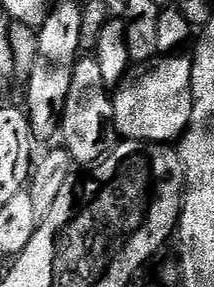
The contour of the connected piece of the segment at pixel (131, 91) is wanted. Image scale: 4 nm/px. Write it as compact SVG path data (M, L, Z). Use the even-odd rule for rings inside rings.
M162 54L144 64L131 67L113 89L114 131L122 140L147 140L153 144L170 144L185 136L190 126L193 59L186 54Z

